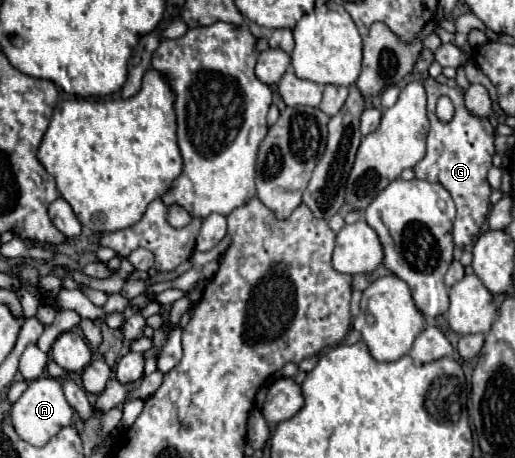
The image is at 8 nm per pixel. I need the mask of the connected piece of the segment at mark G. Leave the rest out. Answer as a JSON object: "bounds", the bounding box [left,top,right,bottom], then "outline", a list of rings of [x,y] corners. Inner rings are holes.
{"bounds":[414,78,494,248],"outline":[[[434,78],[424,80],[426,92],[428,92],[428,120],[430,120],[430,134],[428,134],[428,152],[426,156],[414,166],[414,174],[420,180],[428,180],[428,182],[438,182],[442,184],[450,194],[452,200],[456,204],[458,216],[454,220],[454,244],[458,248],[470,246],[476,236],[480,234],[488,210],[490,210],[490,184],[486,180],[488,170],[492,168],[492,156],[494,156],[494,128],[488,122],[488,118],[476,118],[474,114],[470,114],[464,106],[464,94],[460,92],[460,88],[450,88],[444,84],[438,84]],[[440,96],[448,96],[450,100],[454,100],[454,108],[456,114],[454,118],[444,124],[436,118],[434,108],[436,108],[436,100]]]}

